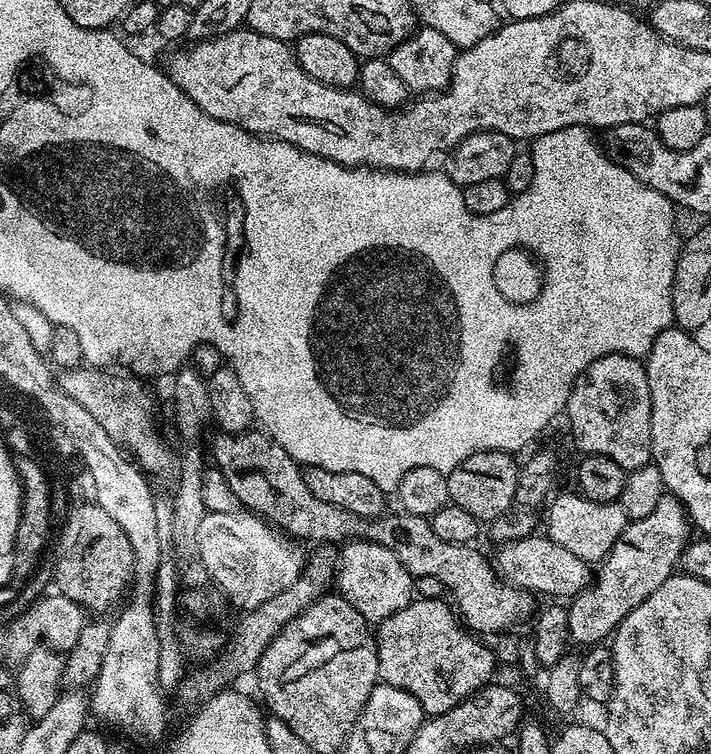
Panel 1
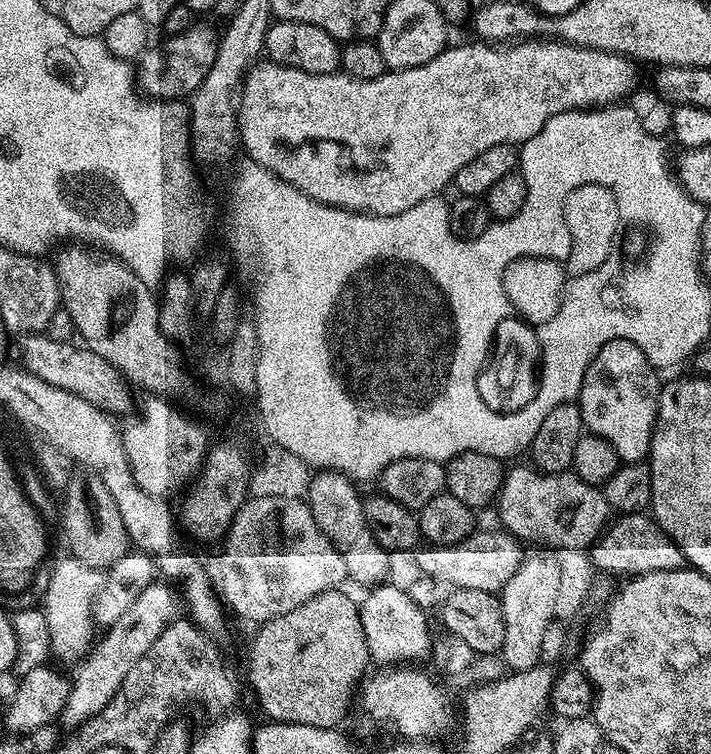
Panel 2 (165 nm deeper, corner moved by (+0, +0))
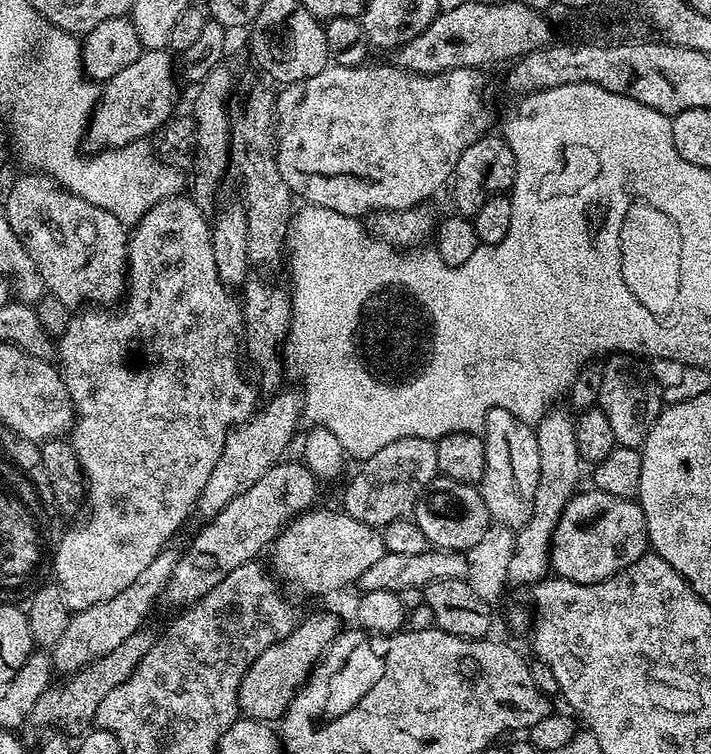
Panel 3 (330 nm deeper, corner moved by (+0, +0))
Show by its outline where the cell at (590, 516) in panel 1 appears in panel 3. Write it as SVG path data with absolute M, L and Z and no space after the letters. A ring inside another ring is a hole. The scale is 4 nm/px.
M495 408L488 412L482 429L486 446L486 474L479 490L497 525L518 530L532 516L534 490L538 490L538 438L531 424L524 424L510 410Z

